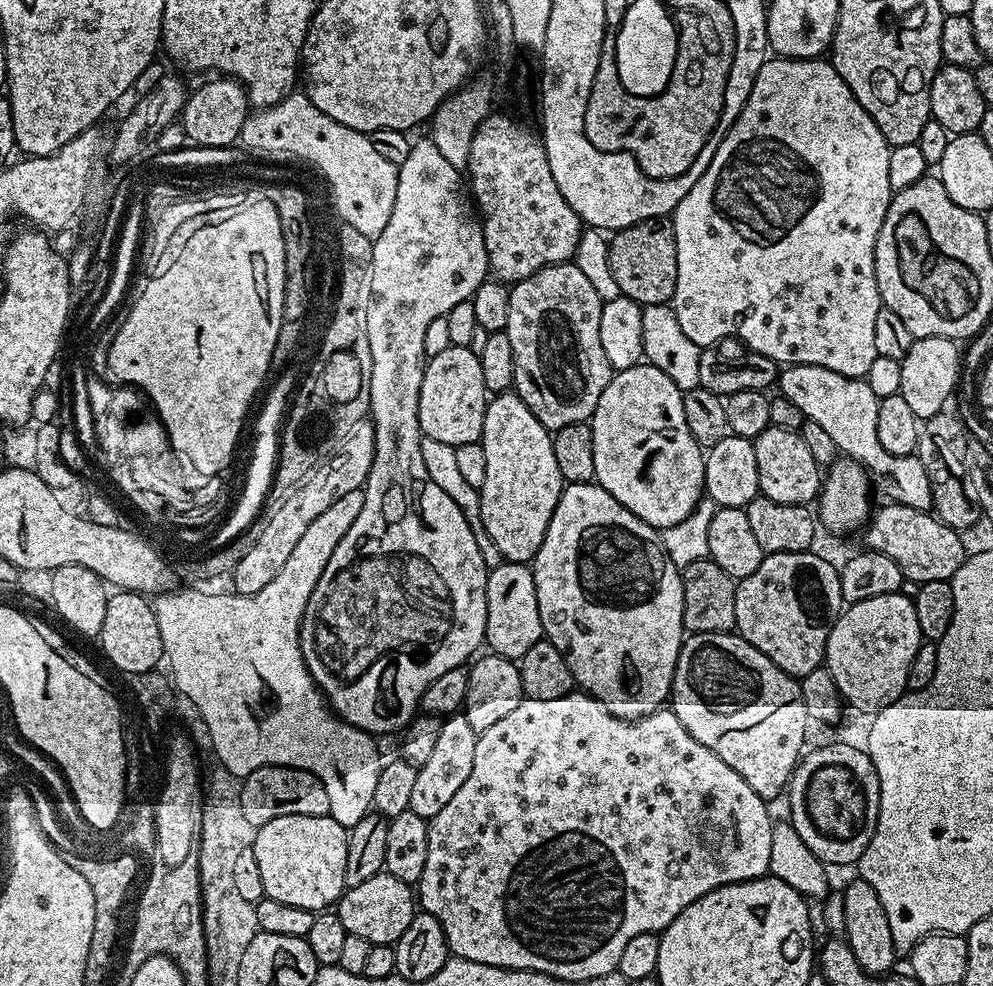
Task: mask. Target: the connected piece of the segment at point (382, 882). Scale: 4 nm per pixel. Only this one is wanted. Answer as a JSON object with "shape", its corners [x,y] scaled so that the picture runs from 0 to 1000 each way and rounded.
{"shape":[[[392,884],[377,886],[370,895],[349,902],[336,921],[340,931],[344,931],[344,939],[352,949],[369,951],[374,957],[398,958],[405,947],[409,947],[409,939],[420,927],[421,913],[417,908],[416,898],[397,890]]]}

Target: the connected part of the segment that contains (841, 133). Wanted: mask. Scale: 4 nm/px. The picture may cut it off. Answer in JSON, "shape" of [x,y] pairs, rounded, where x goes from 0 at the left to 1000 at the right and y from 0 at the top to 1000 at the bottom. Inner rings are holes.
{"shape":[[[774,59],[769,62],[763,79],[759,79],[759,91],[747,108],[737,131],[729,135],[727,144],[715,160],[715,168],[705,174],[703,185],[695,189],[691,201],[683,205],[680,215],[676,216],[675,226],[683,249],[683,290],[679,294],[675,310],[687,331],[687,336],[695,347],[707,355],[716,354],[717,349],[732,341],[742,341],[753,352],[754,358],[773,361],[782,371],[795,369],[815,369],[832,371],[840,379],[849,381],[873,382],[876,371],[883,365],[880,355],[880,327],[884,324],[886,299],[880,274],[880,254],[884,245],[884,233],[892,221],[900,196],[896,189],[896,147],[888,132],[876,120],[876,116],[852,87],[852,83],[840,71],[833,60],[796,61]]]}

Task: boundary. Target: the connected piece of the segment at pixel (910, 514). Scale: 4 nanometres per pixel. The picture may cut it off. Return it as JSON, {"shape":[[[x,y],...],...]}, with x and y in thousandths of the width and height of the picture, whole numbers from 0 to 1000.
{"shape":[[[897,509],[883,514],[879,518],[873,532],[873,555],[879,560],[892,562],[892,566],[900,566],[912,587],[932,592],[946,588],[958,589],[960,582],[969,574],[973,566],[971,548],[964,537],[953,533],[943,526],[938,518],[920,517],[911,511]]]}

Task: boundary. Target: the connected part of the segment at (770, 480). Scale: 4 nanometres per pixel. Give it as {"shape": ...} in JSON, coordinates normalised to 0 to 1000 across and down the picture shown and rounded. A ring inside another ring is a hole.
{"shape":[[[773,433],[757,447],[759,465],[763,469],[764,502],[779,505],[779,509],[817,512],[825,504],[828,472],[820,469],[820,460],[808,448],[805,438]]]}

